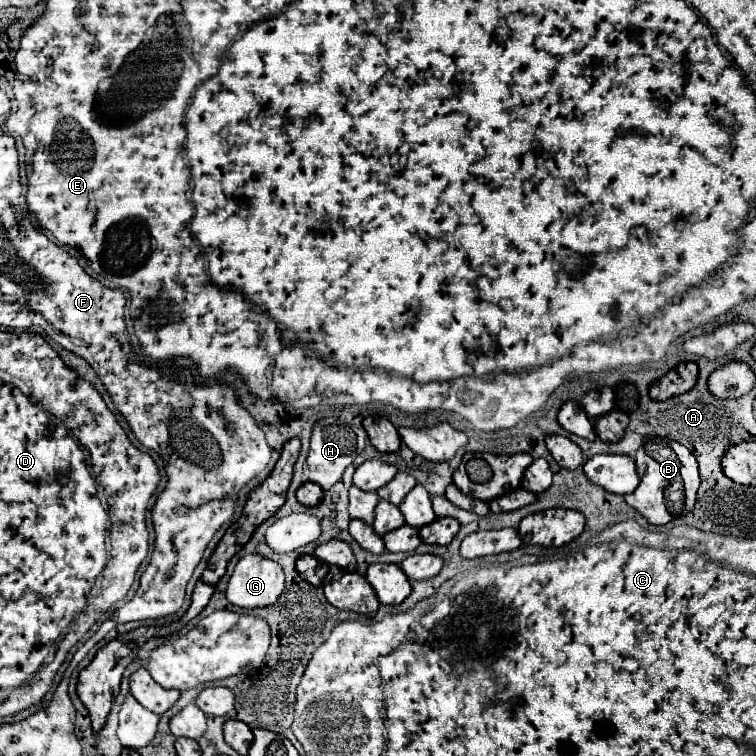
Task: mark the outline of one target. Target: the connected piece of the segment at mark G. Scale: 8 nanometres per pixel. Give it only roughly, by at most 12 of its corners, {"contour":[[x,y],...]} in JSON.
{"contour":[[262,555],[238,561],[232,605],[270,607],[284,591],[282,567]]}

